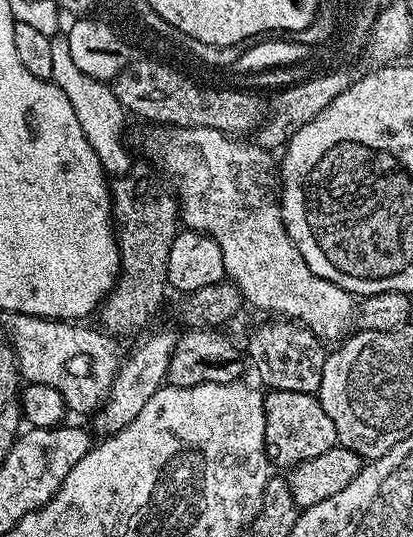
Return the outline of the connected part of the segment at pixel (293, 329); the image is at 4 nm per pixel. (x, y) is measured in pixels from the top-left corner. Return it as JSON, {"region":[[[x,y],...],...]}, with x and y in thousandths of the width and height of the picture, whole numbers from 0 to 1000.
{"region":[[[688,596],[654,598],[663,600],[630,605],[608,622],[598,644],[591,644],[603,676],[608,670],[622,696],[634,702],[632,717],[654,726],[768,736],[780,682],[789,676],[782,639],[770,633],[746,637],[741,620],[751,615],[726,603]]]}

